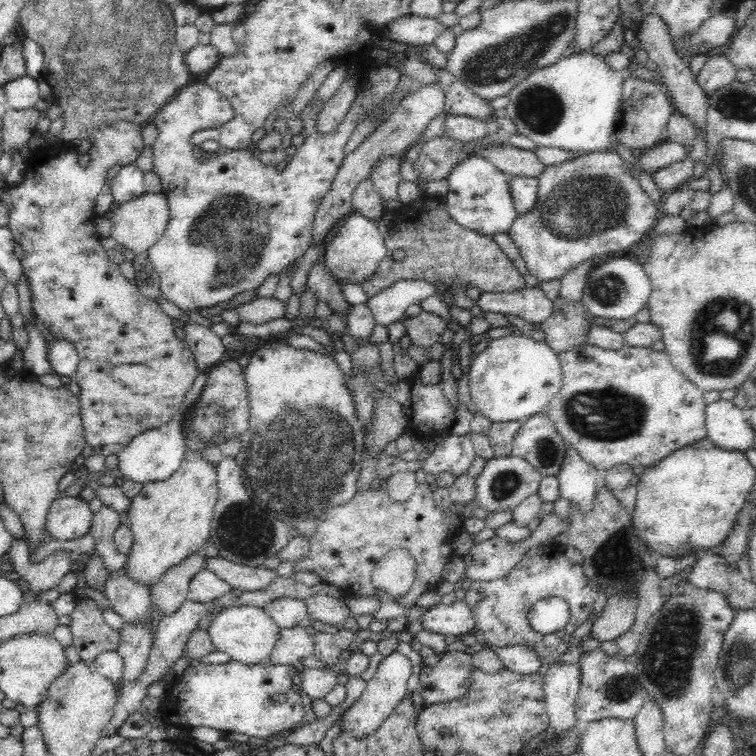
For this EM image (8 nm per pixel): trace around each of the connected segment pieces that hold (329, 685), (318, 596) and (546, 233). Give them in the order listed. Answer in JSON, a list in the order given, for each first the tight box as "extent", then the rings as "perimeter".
[{"extent":[298,666,337,700],"perimeter":[[[326,666],[300,668],[298,688],[306,700],[326,696],[337,684],[337,674]]]},{"extent":[305,593,350,626],"perimeter":[[[314,593],[305,598],[307,614],[313,620],[320,620],[326,624],[342,626],[350,617],[350,609],[340,597],[332,597],[326,593]]]},{"extent":[506,148,659,283],"perimeter":[[[614,148],[581,153],[568,162],[546,166],[546,170],[536,178],[536,206],[532,208],[532,212],[518,214],[506,233],[520,247],[529,274],[540,283],[561,280],[574,266],[588,259],[599,258],[601,254],[621,254],[628,251],[630,246],[647,238],[655,226],[654,220],[659,211],[657,206],[640,187],[638,180],[629,173],[625,161]]]}]

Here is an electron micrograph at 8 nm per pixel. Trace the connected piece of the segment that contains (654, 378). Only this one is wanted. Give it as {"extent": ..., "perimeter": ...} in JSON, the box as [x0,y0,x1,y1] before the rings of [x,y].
{"extent":[543,343,706,473],"perimeter":[[[585,343],[584,345],[570,348],[570,350],[562,351],[558,353],[558,358],[561,364],[561,371],[563,376],[563,382],[558,394],[547,404],[543,409],[543,414],[546,414],[555,424],[557,431],[562,435],[566,444],[572,445],[578,454],[584,461],[588,462],[592,466],[600,470],[600,473],[606,472],[609,468],[612,468],[617,464],[626,464],[632,466],[644,466],[650,467],[656,464],[659,460],[666,458],[668,454],[672,454],[674,450],[680,450],[684,446],[700,440],[700,438],[706,438],[706,423],[705,421],[705,409],[706,402],[704,401],[704,391],[699,389],[694,383],[690,382],[680,371],[674,368],[674,365],[670,363],[670,357],[666,351],[656,352],[656,350],[650,347],[634,347],[625,345],[618,351],[603,350],[598,346],[592,346]]]}

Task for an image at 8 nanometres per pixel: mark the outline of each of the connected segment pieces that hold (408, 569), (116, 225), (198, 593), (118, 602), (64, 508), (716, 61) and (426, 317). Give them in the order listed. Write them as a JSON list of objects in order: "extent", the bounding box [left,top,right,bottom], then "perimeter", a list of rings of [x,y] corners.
[{"extent":[373,548,417,600],"perimeter":[[[405,548],[390,550],[374,567],[373,585],[395,600],[408,594],[414,584],[417,563]]]},{"extent":[110,191,169,254],"perimeter":[[[162,191],[145,192],[128,202],[122,203],[110,215],[112,238],[117,240],[118,244],[132,250],[134,254],[140,254],[147,252],[164,234],[169,220],[168,201]]]},{"extent":[187,570,231,603],"perimeter":[[[200,570],[189,584],[187,599],[192,602],[208,603],[230,592],[231,586],[211,570]]]},{"extent":[103,564,152,623],"perimeter":[[[126,564],[115,573],[107,575],[103,594],[110,600],[111,609],[128,623],[151,623],[152,600],[150,587],[130,577]]]},{"extent":[45,496,94,540],"perimeter":[[[59,496],[51,505],[45,528],[54,539],[74,540],[90,532],[94,512],[80,496]]]},{"extent":[697,52,737,95],"perimeter":[[[714,52],[708,56],[699,72],[697,82],[707,95],[720,90],[720,88],[726,88],[737,78],[737,68],[722,52]]]},{"extent":[404,312,449,349],"perimeter":[[[424,312],[418,316],[406,318],[404,325],[412,345],[423,349],[429,349],[434,343],[439,342],[440,336],[449,327],[449,324],[440,316]]]}]

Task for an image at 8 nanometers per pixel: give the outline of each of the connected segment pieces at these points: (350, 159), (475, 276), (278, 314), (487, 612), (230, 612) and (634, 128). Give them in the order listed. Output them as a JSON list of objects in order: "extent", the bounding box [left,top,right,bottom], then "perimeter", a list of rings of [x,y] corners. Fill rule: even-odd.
[{"extent":[311,85,445,245],"perimeter":[[[418,85],[370,136],[345,156],[330,190],[317,208],[312,225],[311,244],[321,245],[328,232],[334,228],[334,224],[354,212],[351,198],[356,186],[370,176],[372,167],[380,159],[390,155],[404,155],[421,138],[430,121],[443,112],[444,103],[445,94],[440,85]]]},{"extent":[360,196,525,297],"perimeter":[[[421,196],[406,204],[403,210],[391,212],[391,231],[385,234],[386,256],[380,261],[376,273],[360,282],[368,297],[386,291],[402,280],[427,281],[443,284],[446,290],[468,286],[481,292],[514,292],[525,288],[525,280],[512,261],[500,249],[492,237],[480,235],[454,222],[443,198]]]},{"extent":[235,298,285,326],"perimeter":[[[256,298],[247,304],[242,304],[235,309],[239,315],[239,323],[262,326],[268,324],[270,320],[285,318],[284,302],[276,298]]]},{"extent":[464,544,594,664],"perimeter":[[[544,544],[529,548],[522,555],[521,562],[518,562],[506,576],[489,581],[473,581],[470,589],[465,592],[464,600],[470,609],[472,609],[476,628],[483,634],[490,646],[526,645],[534,649],[540,655],[541,660],[552,664],[571,648],[572,632],[583,622],[588,622],[588,615],[590,614],[590,610],[592,610],[592,602],[594,602],[592,590],[594,588],[588,583],[588,577],[584,575],[582,566],[567,560],[561,548],[552,544]],[[546,597],[560,597],[568,603],[570,609],[568,624],[562,630],[554,632],[554,634],[540,634],[532,630],[528,622],[527,614],[529,608],[537,600]]]},{"extent":[209,604,280,664],"perimeter":[[[234,604],[223,608],[212,620],[209,628],[214,650],[226,652],[232,660],[242,664],[266,663],[280,636],[280,627],[264,608],[254,605]]]},{"extent":[612,78,674,148],"perimeter":[[[626,78],[618,104],[617,121],[612,134],[613,143],[622,143],[630,148],[647,148],[661,144],[665,129],[674,112],[674,106],[662,87],[646,79]]]}]

